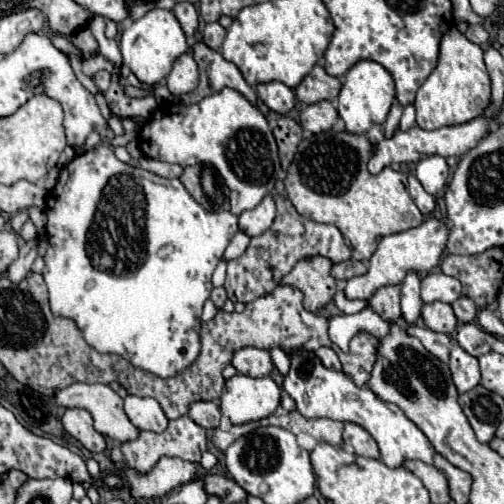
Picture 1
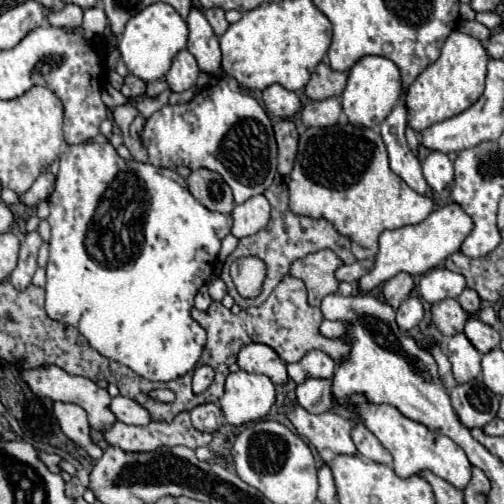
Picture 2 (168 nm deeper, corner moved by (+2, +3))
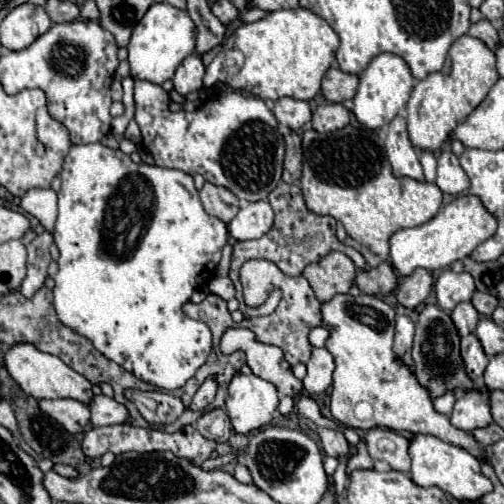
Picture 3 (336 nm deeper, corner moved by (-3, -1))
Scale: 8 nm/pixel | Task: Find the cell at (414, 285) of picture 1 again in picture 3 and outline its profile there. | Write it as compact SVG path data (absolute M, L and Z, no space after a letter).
M407 315L397 317L397 323L395 323L395 343L393 343L395 357L403 357L411 349L413 333L415 333L413 321Z

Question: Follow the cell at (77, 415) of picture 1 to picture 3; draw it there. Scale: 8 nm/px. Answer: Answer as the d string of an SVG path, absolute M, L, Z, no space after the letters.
M41 399L39 409L53 417L69 433L81 433L89 423L89 407L73 399Z

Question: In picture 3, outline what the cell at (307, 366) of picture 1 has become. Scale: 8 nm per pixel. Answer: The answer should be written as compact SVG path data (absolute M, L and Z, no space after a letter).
M415 435L411 439L411 447L409 447L409 455L411 455L411 479L421 485L421 487L439 487L445 493L451 493L455 499L465 499L465 501L477 501L483 495L493 491L493 483L481 473L479 469L479 459L475 455L471 455L469 451L465 451L463 447L445 443L433 435Z

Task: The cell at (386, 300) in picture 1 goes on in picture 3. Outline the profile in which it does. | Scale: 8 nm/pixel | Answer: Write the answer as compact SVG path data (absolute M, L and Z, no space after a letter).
M417 269L407 277L401 277L397 285L397 299L405 307L421 305L433 291L433 275L427 269Z

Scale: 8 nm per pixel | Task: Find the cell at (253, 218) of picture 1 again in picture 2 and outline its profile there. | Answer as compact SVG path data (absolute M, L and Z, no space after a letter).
M264 195L250 197L246 203L236 205L232 211L234 225L232 225L232 235L238 239L248 237L252 233L258 233L268 225L270 219L270 203Z

